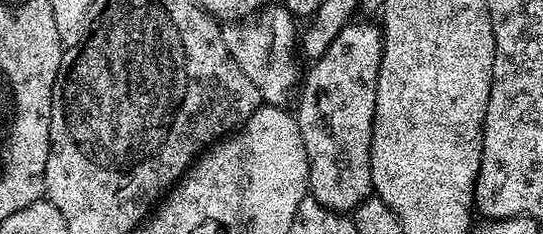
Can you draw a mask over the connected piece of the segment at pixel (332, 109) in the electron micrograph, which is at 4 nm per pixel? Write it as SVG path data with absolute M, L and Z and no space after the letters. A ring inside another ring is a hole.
M352 21L346 23L333 37L333 45L325 49L320 59L310 64L311 72L306 72L301 83L299 111L297 118L301 129L301 141L305 141L305 153L309 173L307 185L310 198L325 205L330 211L354 212L366 199L372 198L371 190L371 134L377 101L377 77L383 56L383 33L371 23Z

